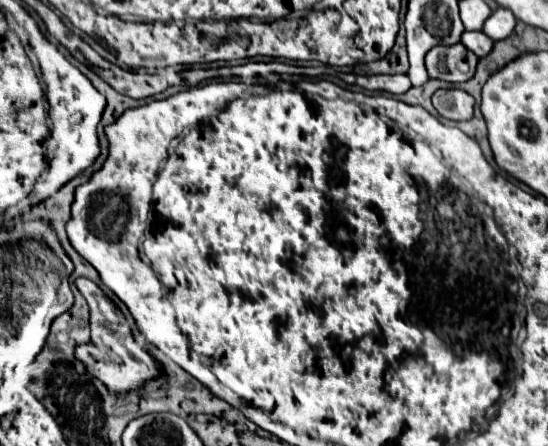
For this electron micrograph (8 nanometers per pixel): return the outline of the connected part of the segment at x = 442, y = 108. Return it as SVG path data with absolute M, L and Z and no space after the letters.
M460 88L436 90L432 96L432 104L438 114L448 120L470 120L474 110L474 98Z

